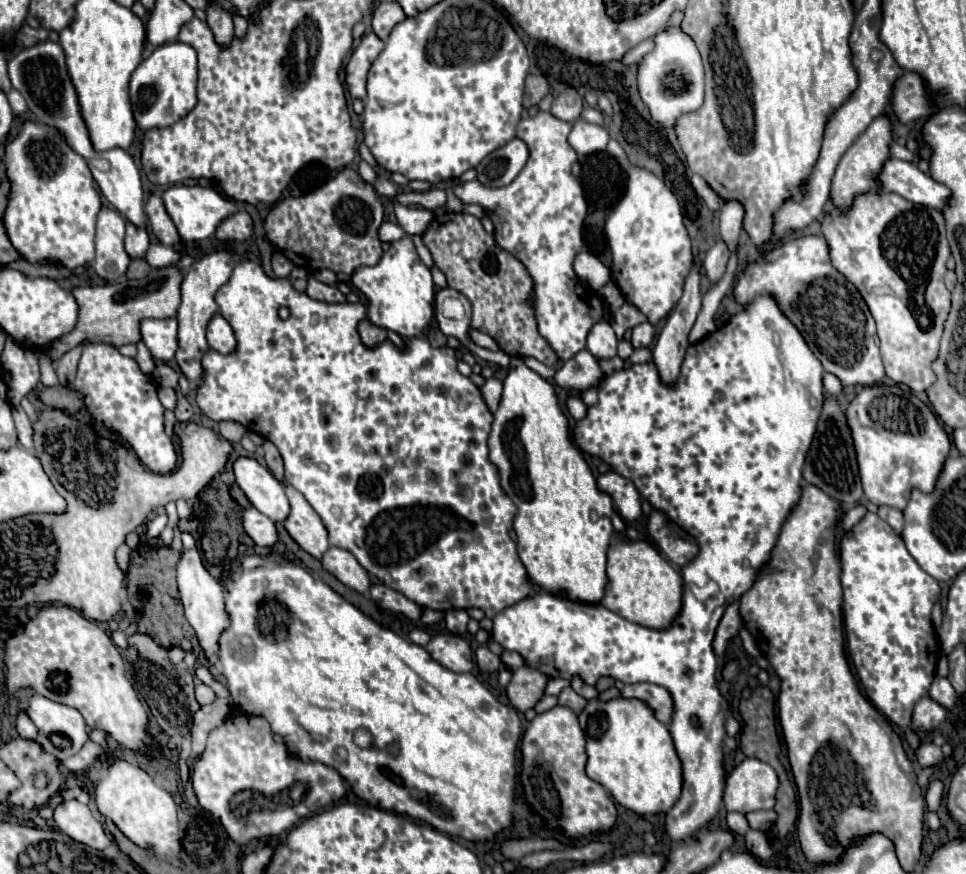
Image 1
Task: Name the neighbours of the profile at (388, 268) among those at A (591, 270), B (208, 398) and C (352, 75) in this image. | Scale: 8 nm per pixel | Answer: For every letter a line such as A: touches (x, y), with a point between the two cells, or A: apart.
A: apart
B: touches (365, 307)
C: apart

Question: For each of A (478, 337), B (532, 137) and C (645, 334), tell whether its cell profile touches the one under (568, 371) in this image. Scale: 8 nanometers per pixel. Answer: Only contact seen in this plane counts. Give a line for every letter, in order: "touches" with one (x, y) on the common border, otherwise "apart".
A: apart
B: touches (574, 355)
C: apart

